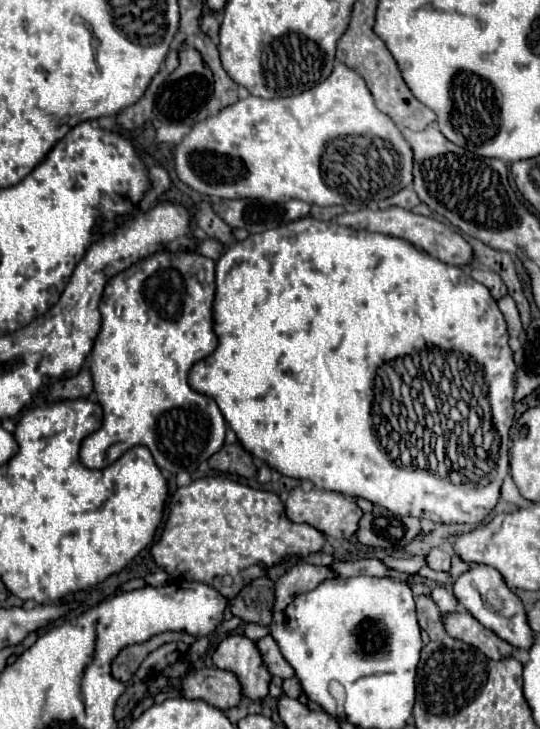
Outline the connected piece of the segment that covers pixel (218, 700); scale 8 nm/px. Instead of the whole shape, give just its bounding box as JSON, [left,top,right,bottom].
[181,667,241,709]

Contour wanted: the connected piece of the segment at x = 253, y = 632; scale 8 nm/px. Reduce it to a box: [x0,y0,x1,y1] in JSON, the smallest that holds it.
[243,623,269,641]

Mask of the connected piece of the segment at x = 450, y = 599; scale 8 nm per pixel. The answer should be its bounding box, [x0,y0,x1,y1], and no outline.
[433,585,457,613]

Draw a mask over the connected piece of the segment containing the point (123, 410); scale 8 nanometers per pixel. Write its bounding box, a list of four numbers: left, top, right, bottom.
[79,251,227,475]

